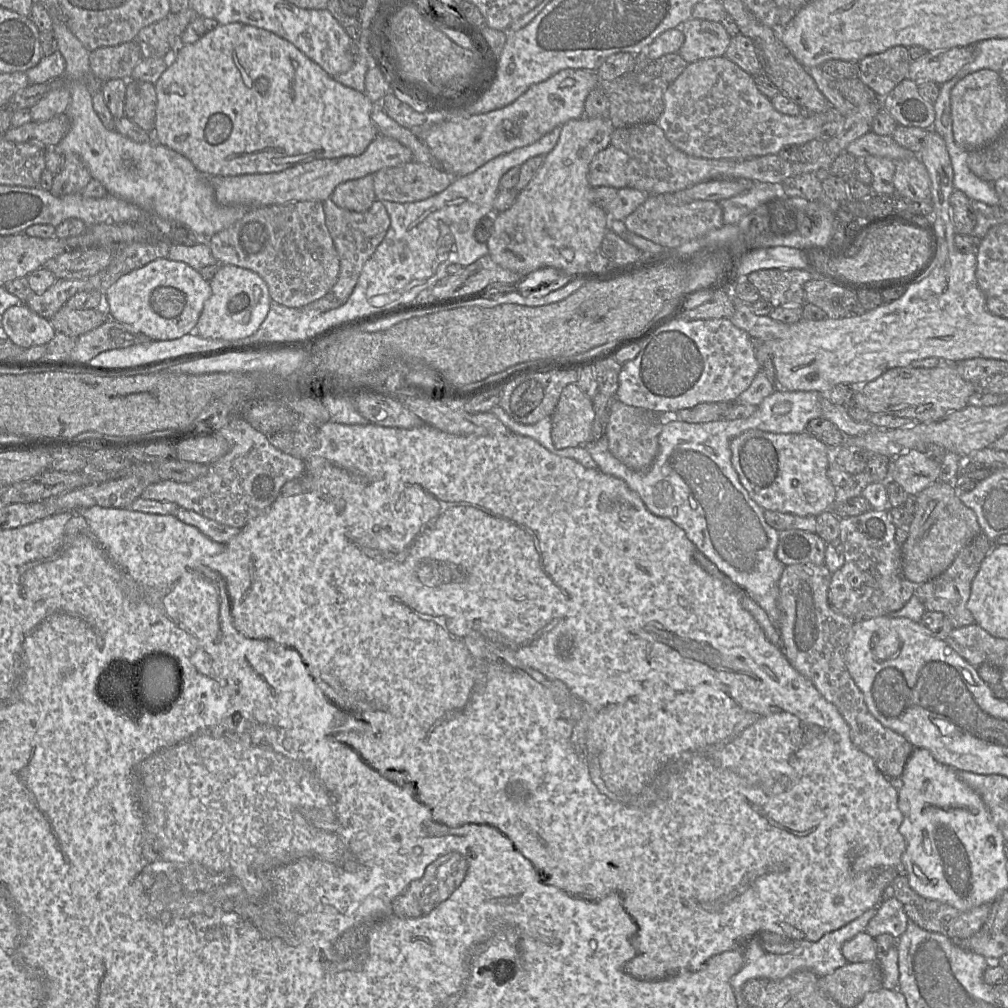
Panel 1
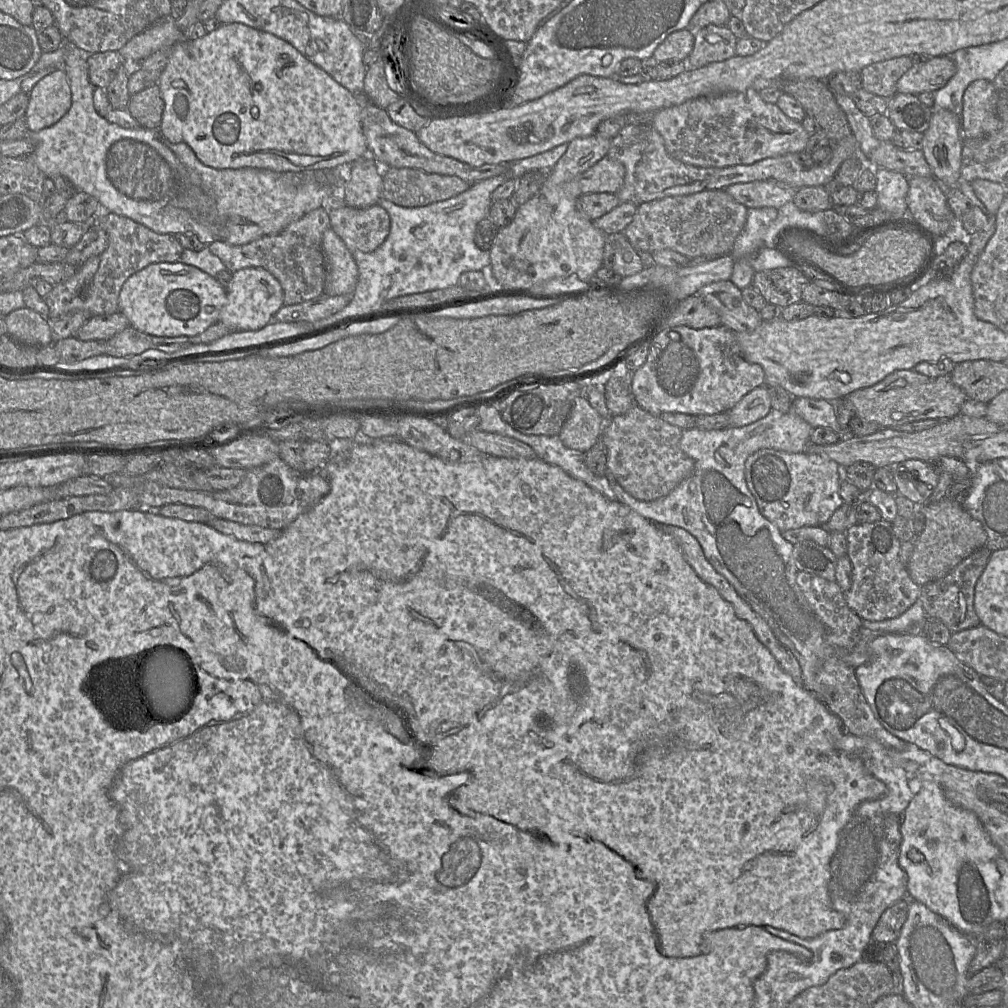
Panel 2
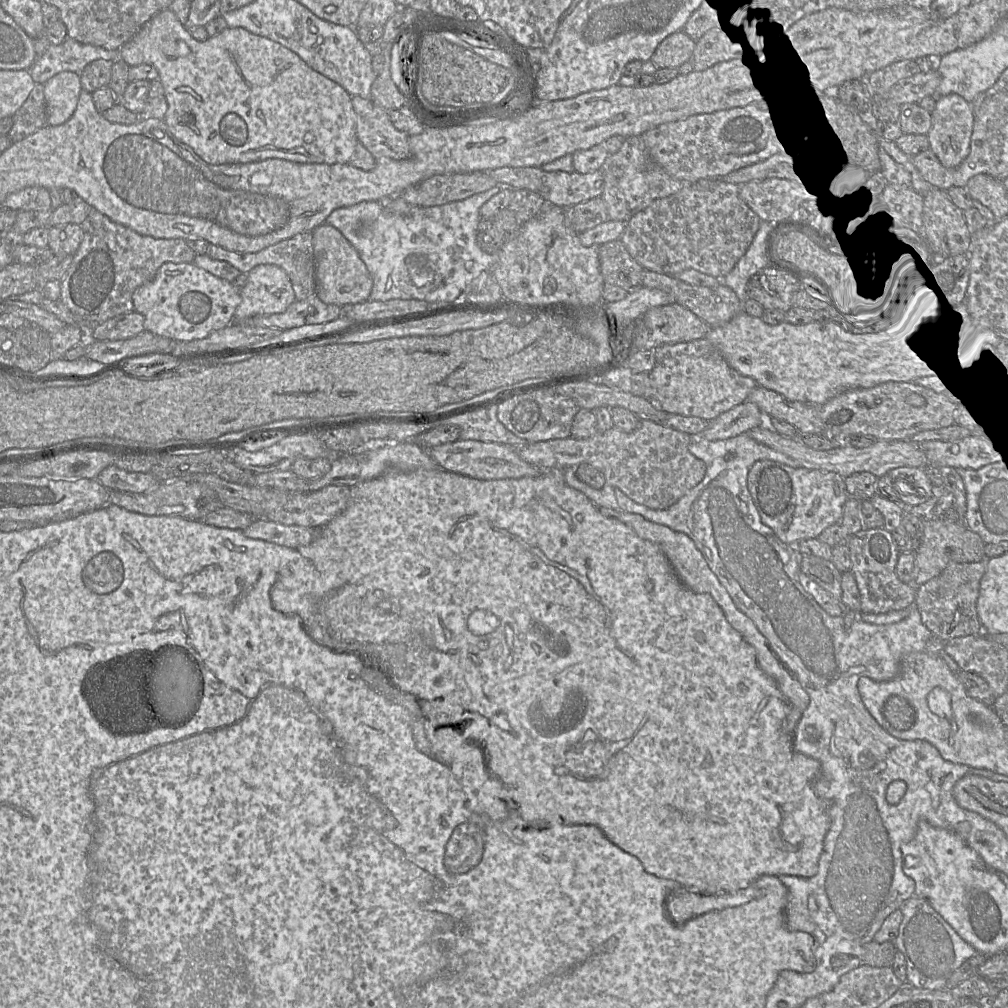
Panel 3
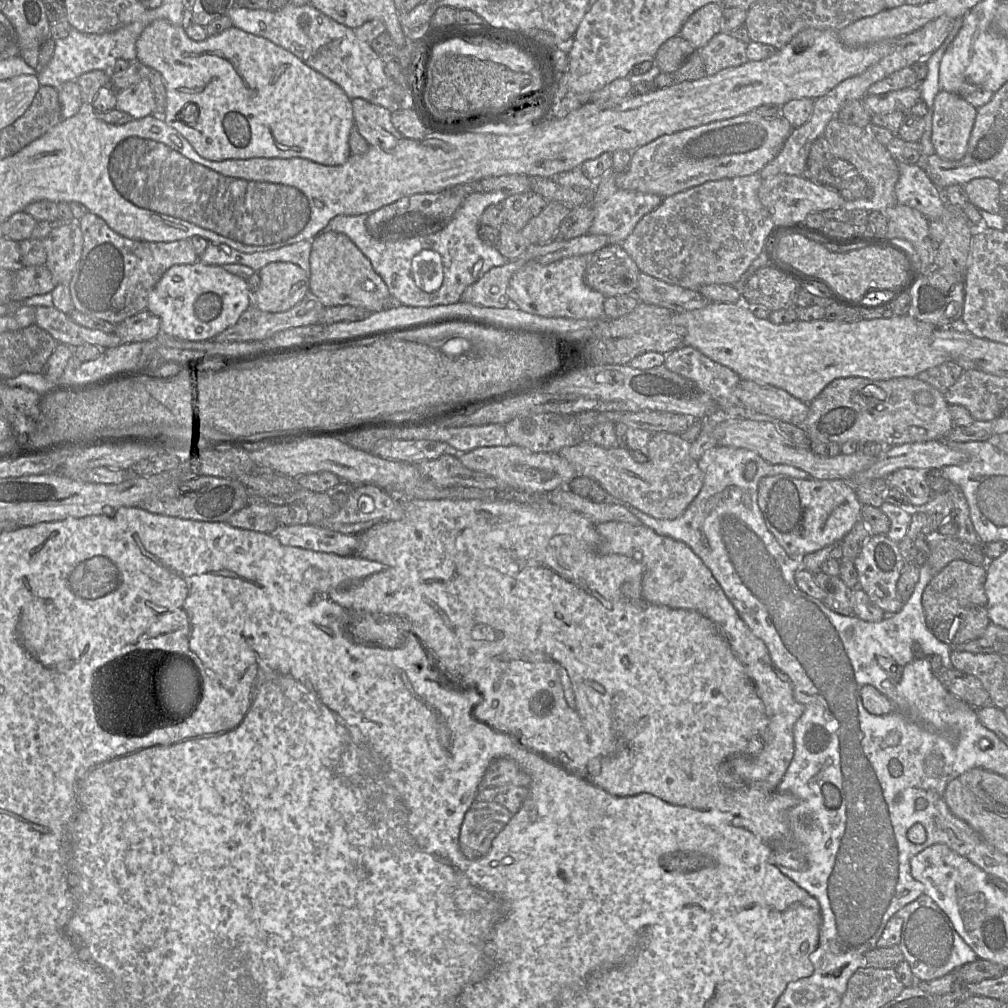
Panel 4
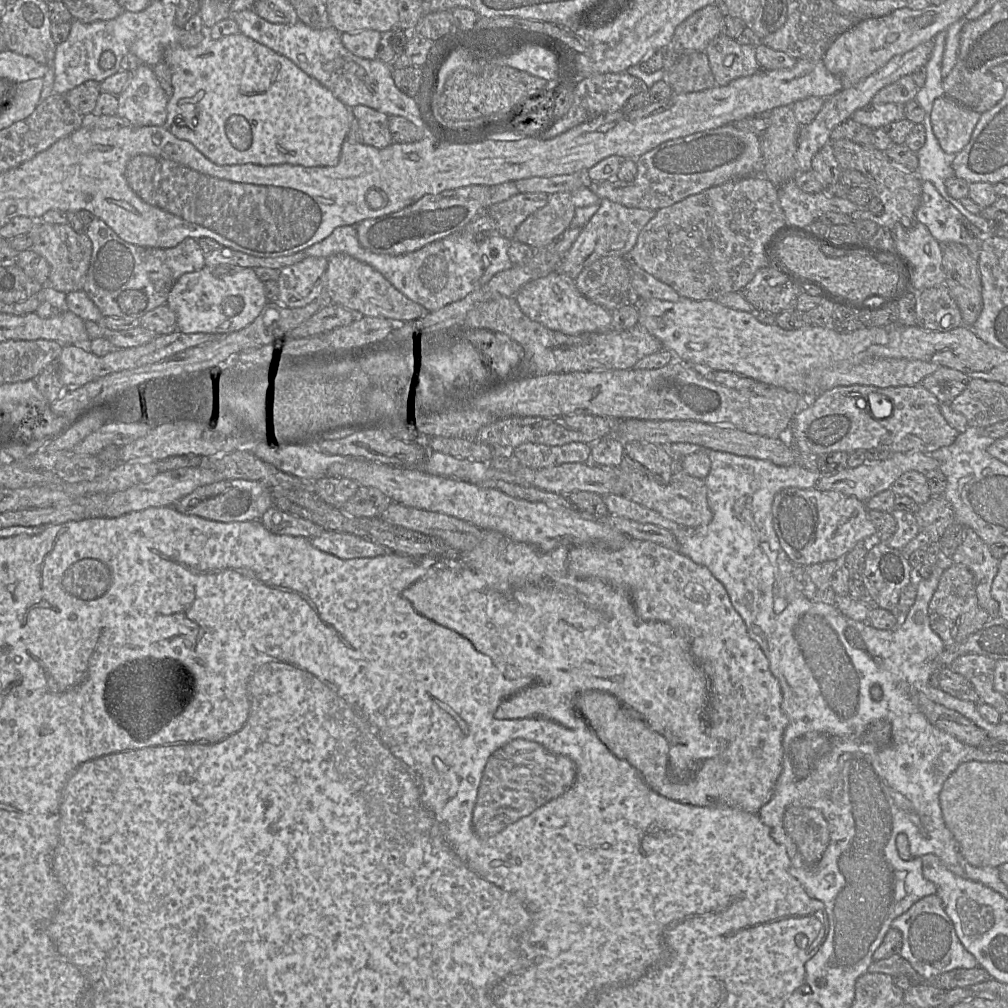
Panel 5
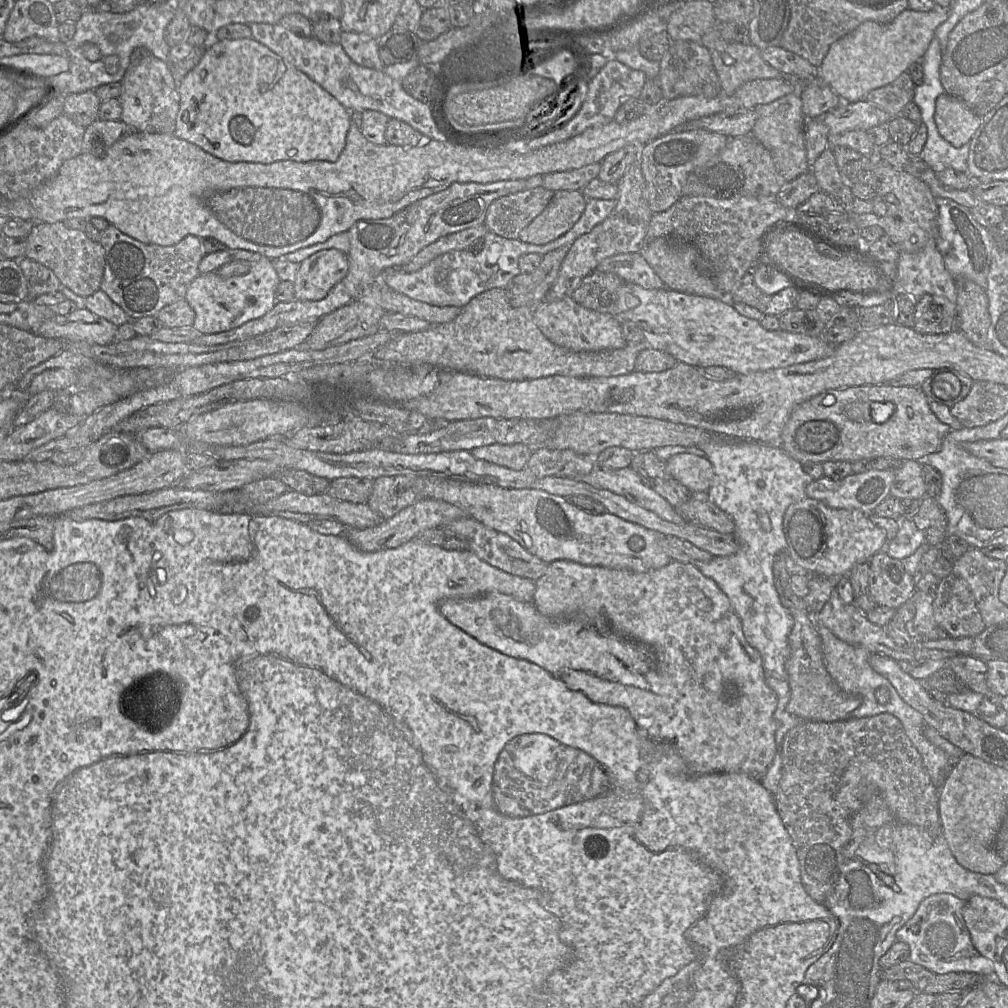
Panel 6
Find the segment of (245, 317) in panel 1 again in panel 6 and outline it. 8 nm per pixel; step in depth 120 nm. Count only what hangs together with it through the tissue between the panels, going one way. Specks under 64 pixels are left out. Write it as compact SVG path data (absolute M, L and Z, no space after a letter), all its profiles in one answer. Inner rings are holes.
M337 249L322 250L307 257L299 263L293 281L295 299L321 300L346 276L348 269L347 255Z

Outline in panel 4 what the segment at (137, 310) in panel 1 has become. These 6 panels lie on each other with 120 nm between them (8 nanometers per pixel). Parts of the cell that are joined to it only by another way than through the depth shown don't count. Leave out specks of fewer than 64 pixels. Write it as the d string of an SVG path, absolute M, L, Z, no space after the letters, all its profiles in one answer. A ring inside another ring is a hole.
M198 260L193 264L170 267L151 291L147 310L159 318L162 333L182 340L206 341L236 324L250 306L251 292L245 279L229 273L223 266L209 265Z

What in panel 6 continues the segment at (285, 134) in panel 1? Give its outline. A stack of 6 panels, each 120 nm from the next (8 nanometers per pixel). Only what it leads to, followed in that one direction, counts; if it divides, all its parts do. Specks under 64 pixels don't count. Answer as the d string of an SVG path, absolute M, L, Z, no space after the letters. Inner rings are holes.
M211 37L210 42L205 46L205 53L200 62L179 82L178 92L180 102L174 135L196 144L217 158L229 162L258 162L264 164L282 160L296 162L313 160L335 162L345 147L346 136L350 129L349 110L302 71L253 38L213 40Z

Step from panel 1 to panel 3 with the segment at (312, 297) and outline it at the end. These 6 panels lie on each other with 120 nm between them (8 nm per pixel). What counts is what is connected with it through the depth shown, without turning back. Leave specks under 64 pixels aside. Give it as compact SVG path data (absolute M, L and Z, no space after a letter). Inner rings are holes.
M303 232L268 246L261 251L241 253L230 251L223 247L210 244L208 254L211 258L227 261L236 267L241 273L248 273L255 266L260 264L273 264L282 268L288 275L297 301L304 300L316 294L315 282L315 258L313 248L313 232Z

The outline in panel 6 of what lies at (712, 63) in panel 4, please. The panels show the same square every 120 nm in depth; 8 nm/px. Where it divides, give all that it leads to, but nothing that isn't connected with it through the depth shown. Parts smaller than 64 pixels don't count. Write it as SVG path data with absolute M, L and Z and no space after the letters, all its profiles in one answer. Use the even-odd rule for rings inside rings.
M711 29L701 39L700 43L706 47L721 82L723 94L733 95L743 84L757 79L791 78L768 64L761 55L761 50L753 44L740 44L735 41L724 40L720 33Z

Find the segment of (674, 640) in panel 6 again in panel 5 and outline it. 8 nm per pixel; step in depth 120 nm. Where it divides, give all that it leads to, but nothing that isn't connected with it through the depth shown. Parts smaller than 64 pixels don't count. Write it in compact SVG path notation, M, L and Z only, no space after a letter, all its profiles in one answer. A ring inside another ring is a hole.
M630 539L616 550L594 544L572 546L567 555L567 571L579 578L597 578L627 590L641 620L667 623L689 637L692 654L708 679L709 695L705 710L708 732L726 746L719 755L701 762L692 774L679 776L670 762L667 738L614 695L597 690L580 692L574 698L575 711L581 714L611 752L634 766L658 794L695 806L728 806L758 814L772 797L783 768L782 740L788 718L782 709L780 683L770 670L768 658L749 636L745 622L734 609L723 584L706 567L680 551L637 539Z

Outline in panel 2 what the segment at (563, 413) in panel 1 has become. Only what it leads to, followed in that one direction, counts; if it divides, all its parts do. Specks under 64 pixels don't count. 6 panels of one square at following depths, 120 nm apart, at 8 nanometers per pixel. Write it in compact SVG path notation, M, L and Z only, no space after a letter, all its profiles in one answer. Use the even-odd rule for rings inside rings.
M585 395L578 396L559 434L567 448L586 453L602 436L605 419Z

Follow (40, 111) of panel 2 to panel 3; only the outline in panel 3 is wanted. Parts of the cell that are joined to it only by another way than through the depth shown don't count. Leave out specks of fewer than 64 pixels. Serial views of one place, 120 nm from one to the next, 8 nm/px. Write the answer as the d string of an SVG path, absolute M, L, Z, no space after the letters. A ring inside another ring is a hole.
M64 71L43 84L46 105L46 125L58 126L73 115L82 90L80 76Z

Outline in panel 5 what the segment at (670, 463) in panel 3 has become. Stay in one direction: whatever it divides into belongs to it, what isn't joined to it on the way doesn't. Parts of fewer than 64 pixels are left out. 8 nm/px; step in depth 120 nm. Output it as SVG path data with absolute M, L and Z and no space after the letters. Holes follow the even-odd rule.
M673 456L674 472L666 485L656 482L641 472L620 466L618 469L625 474L625 492L622 496L658 512L680 526L686 528L706 526L711 522L713 513L707 501L705 480L688 475L681 467L681 459Z

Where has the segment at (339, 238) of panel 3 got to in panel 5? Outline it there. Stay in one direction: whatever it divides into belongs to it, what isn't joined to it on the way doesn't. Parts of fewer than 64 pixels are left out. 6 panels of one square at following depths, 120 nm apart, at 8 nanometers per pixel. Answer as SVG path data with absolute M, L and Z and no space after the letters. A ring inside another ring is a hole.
M340 253L328 258L328 266L323 275L323 286L329 295L331 305L343 306L356 311L361 316L411 321L430 313L423 306L404 296L372 266L348 254Z

